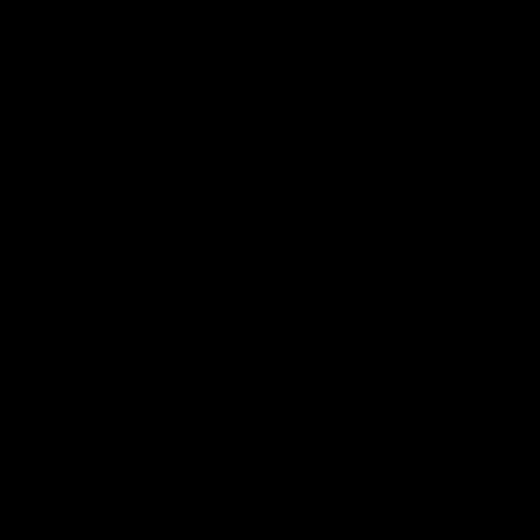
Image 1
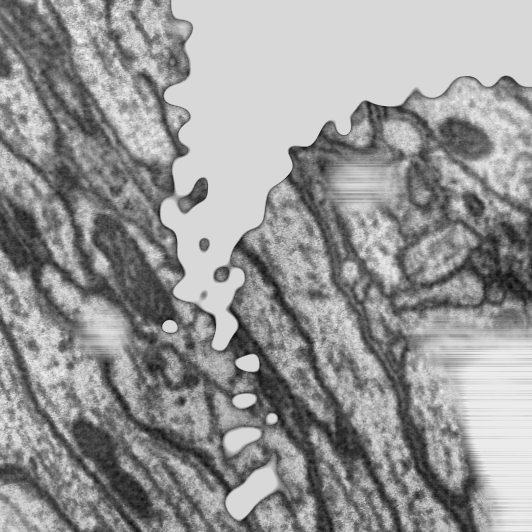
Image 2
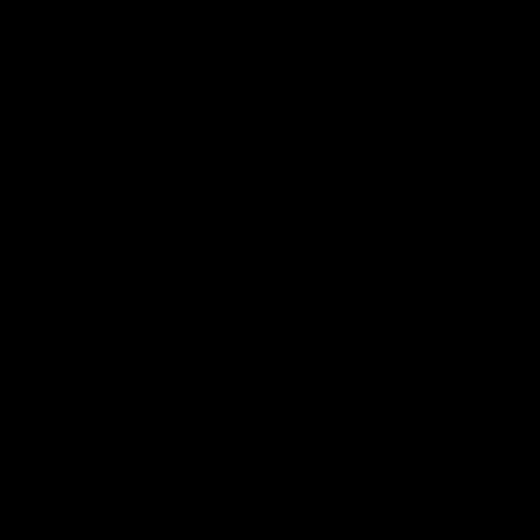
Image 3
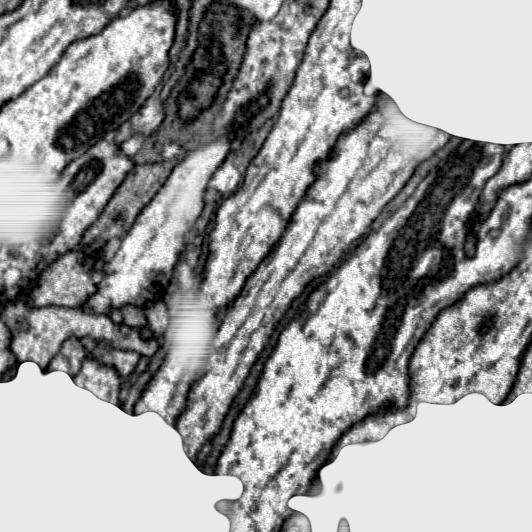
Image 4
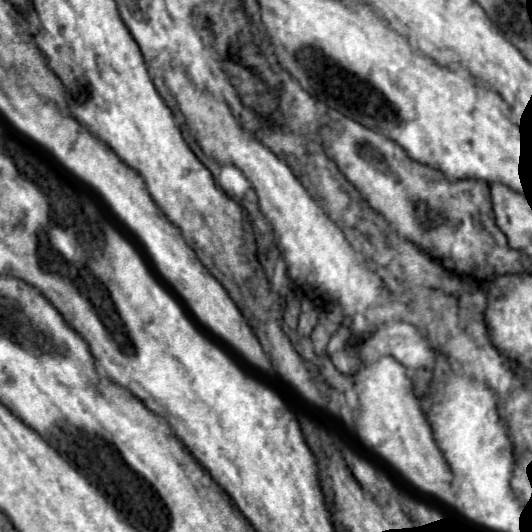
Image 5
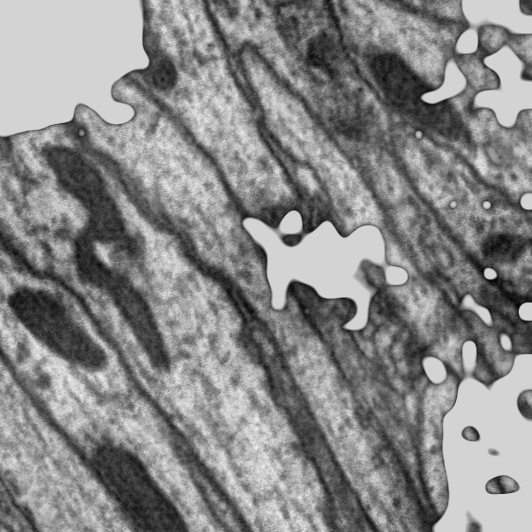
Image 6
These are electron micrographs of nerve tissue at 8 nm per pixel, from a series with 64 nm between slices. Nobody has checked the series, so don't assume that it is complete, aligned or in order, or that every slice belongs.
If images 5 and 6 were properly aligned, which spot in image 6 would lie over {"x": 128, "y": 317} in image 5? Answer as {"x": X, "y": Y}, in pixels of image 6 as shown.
{"x": 163, "y": 332}

